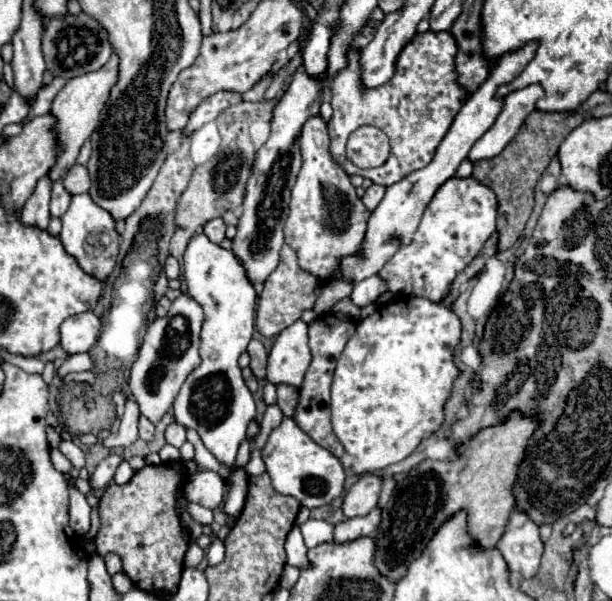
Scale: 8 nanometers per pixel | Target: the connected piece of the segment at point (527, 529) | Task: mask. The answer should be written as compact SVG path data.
M514 509L508 527L496 547L502 551L514 583L522 577L534 577L540 567L542 541L540 531L524 511Z

